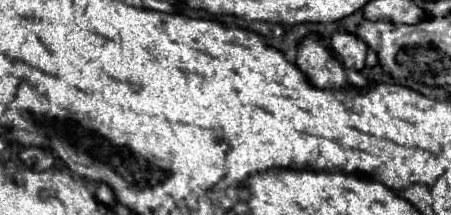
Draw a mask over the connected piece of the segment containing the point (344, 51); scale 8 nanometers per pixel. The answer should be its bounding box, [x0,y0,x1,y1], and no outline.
[331,32,367,72]

